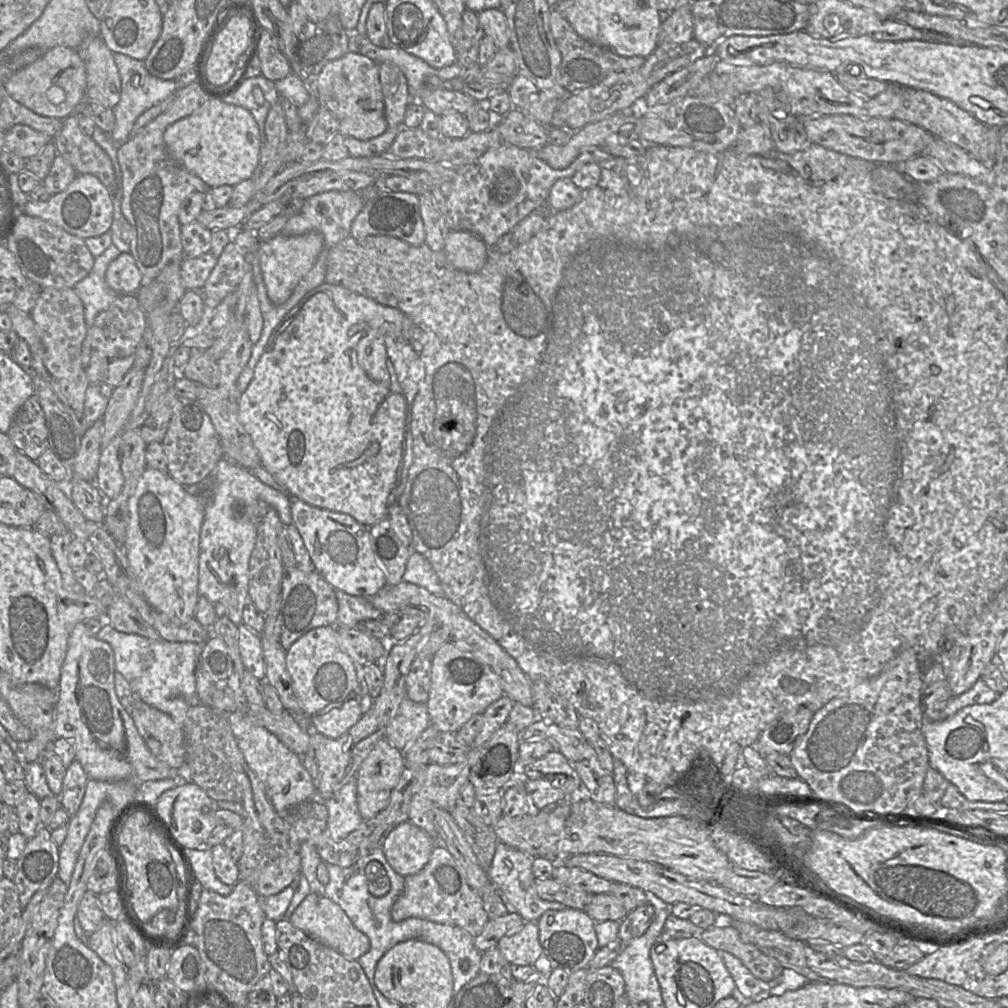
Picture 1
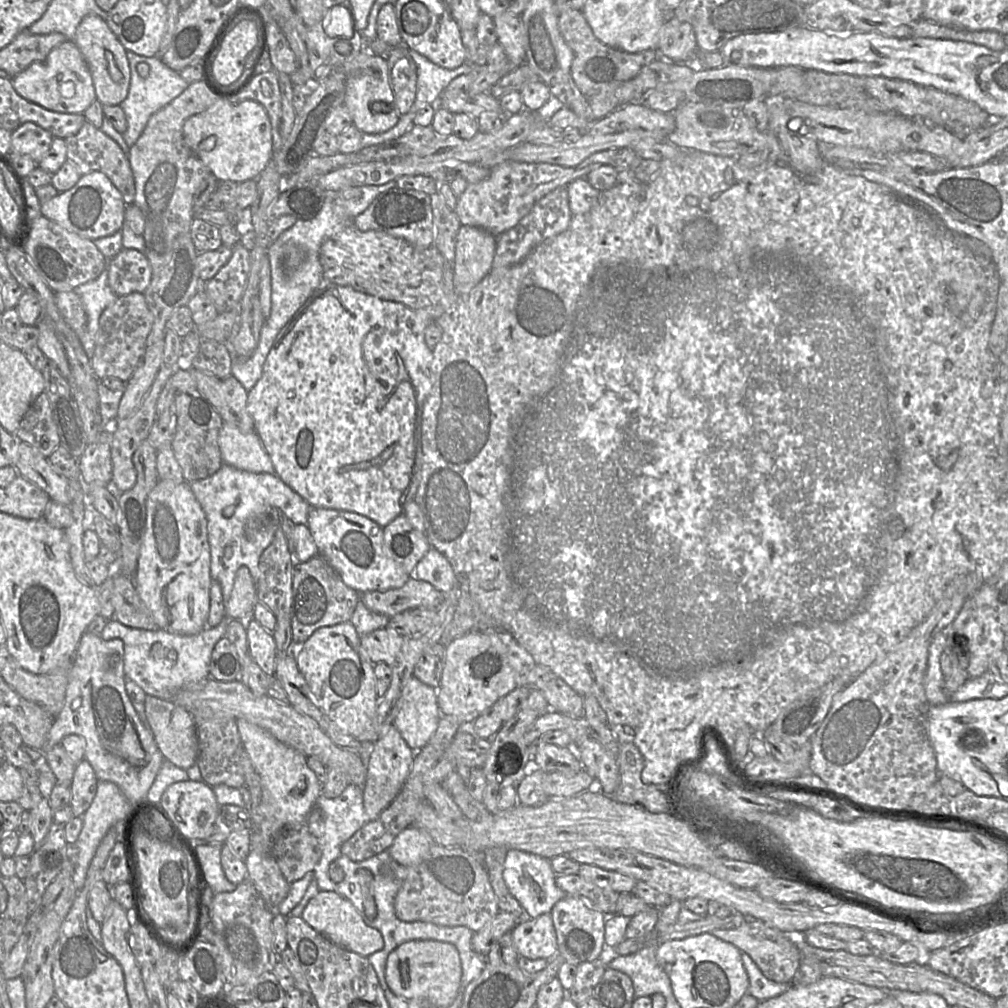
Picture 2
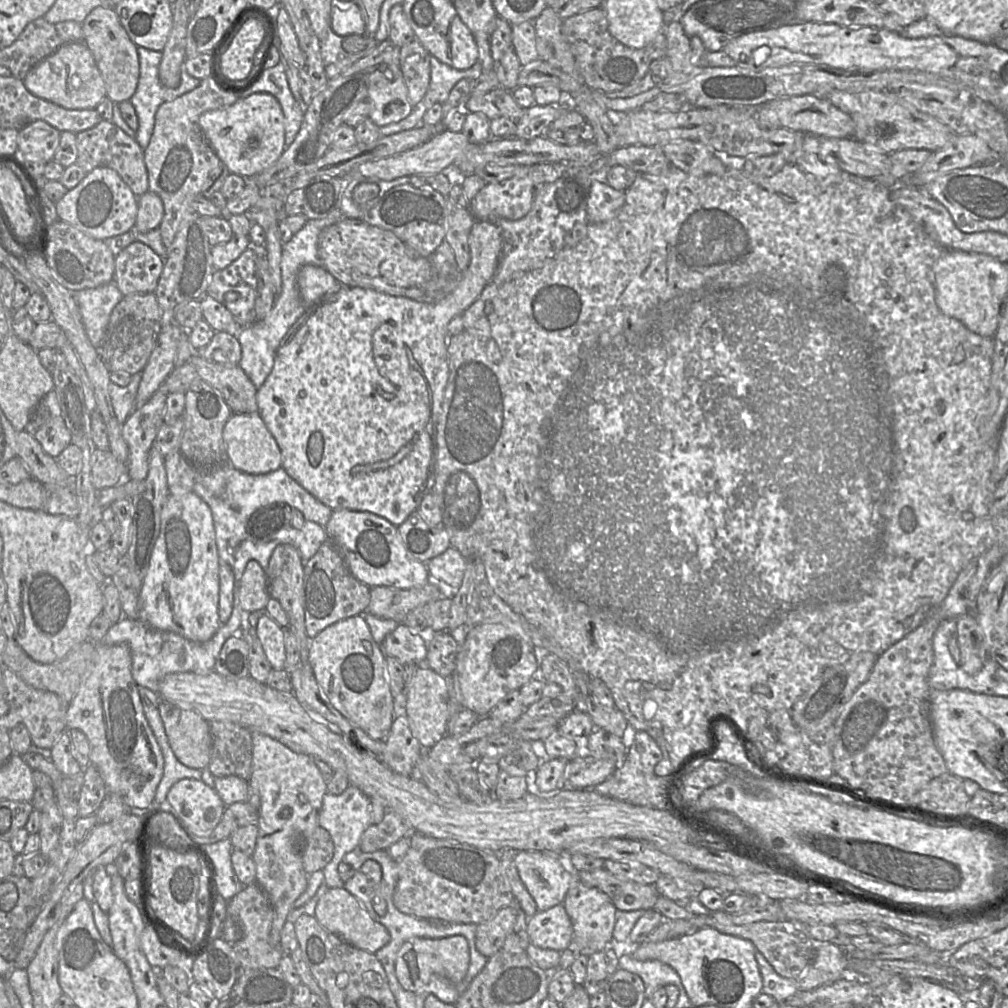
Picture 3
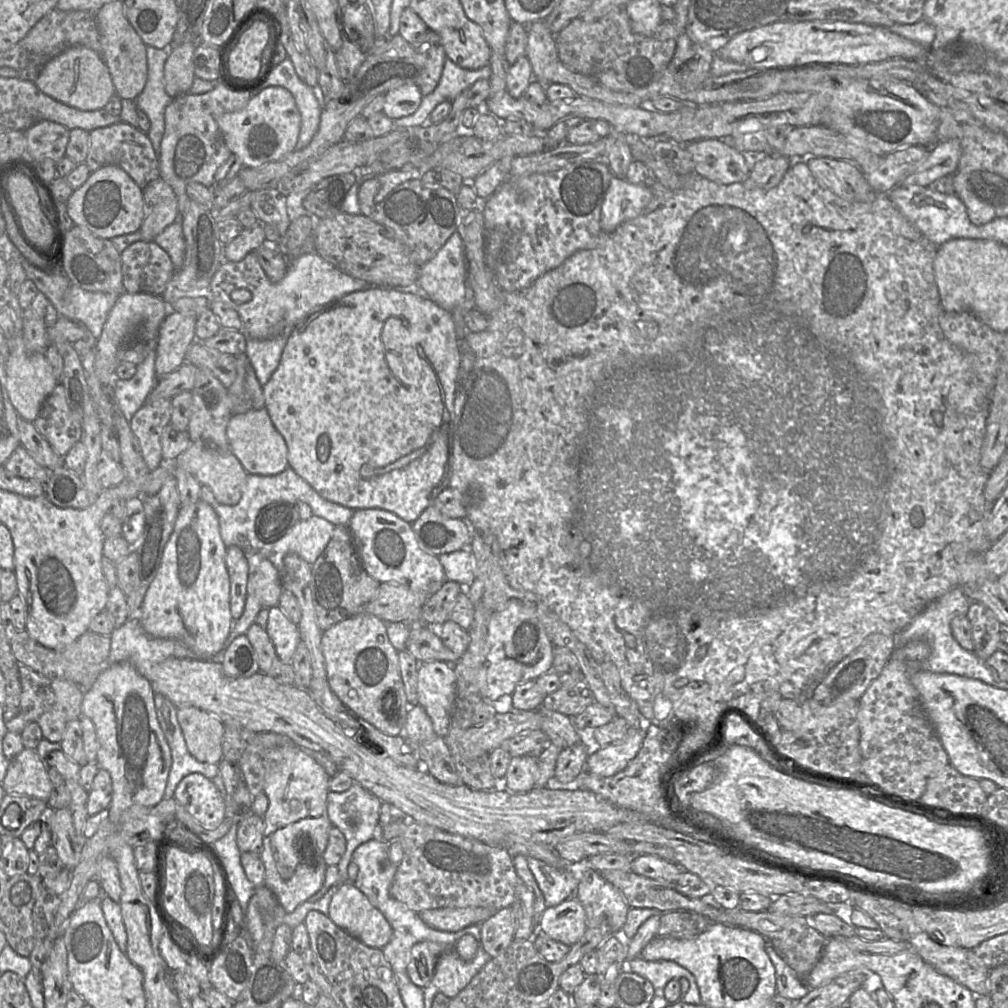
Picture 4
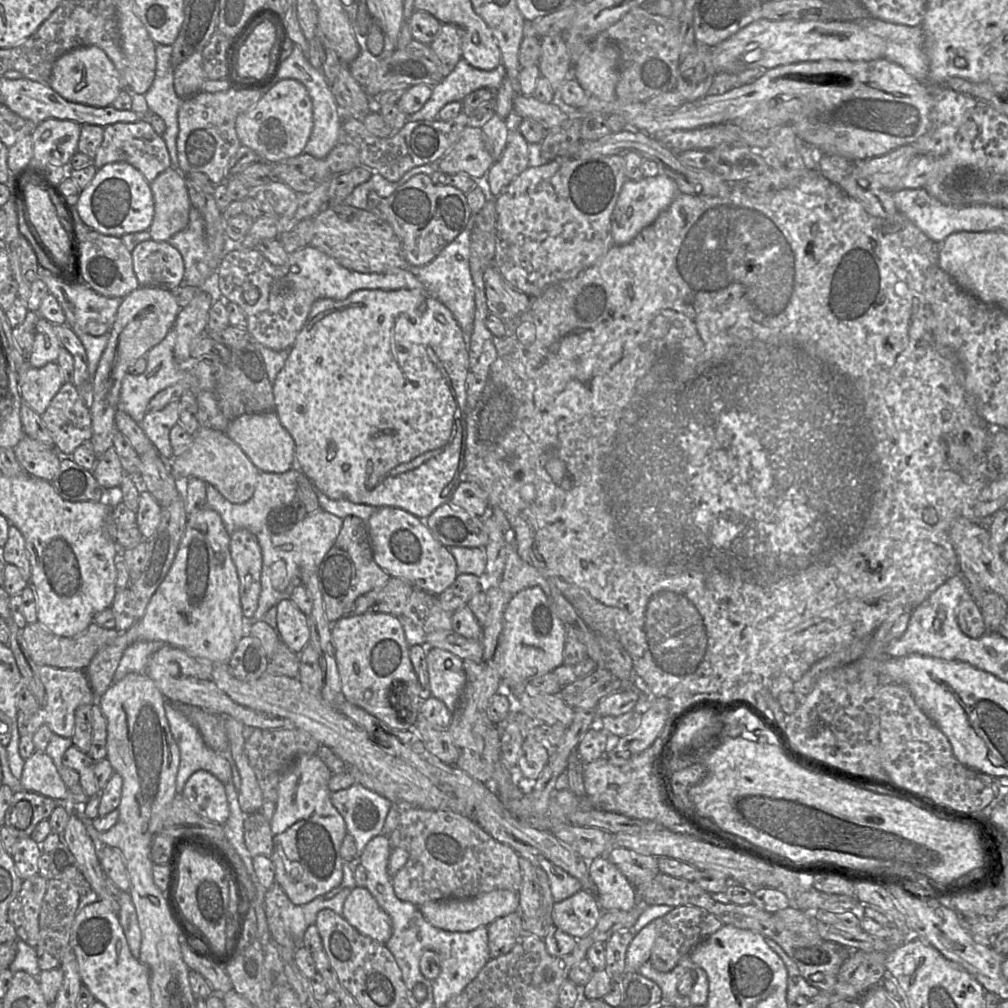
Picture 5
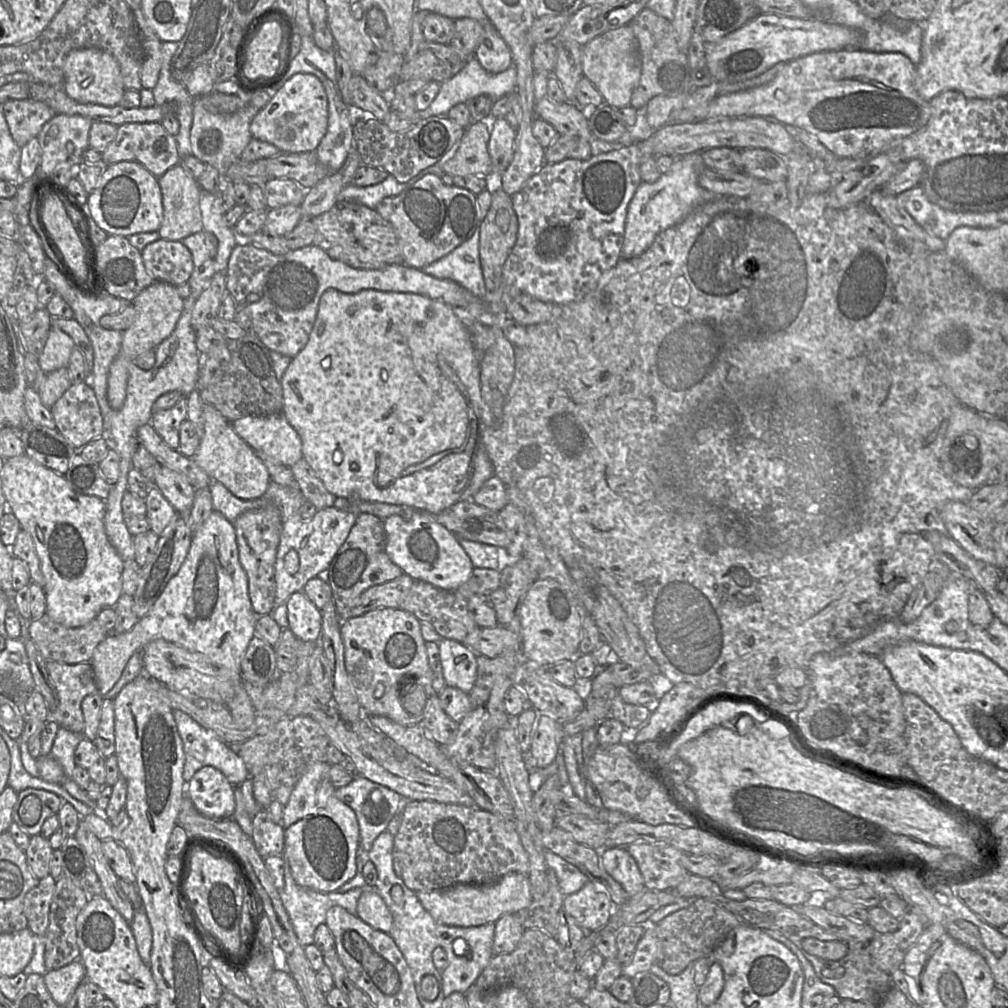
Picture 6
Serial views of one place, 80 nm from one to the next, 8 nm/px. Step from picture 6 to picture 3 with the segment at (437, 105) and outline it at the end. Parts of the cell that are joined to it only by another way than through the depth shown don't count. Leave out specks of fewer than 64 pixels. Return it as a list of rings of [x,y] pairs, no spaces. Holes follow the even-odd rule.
[[[425,56],[425,58],[429,59],[431,66],[430,83],[425,96],[413,107],[411,113],[406,118],[381,127],[381,137],[419,126],[425,112],[434,104],[443,104],[448,99],[452,88],[457,82],[464,78],[475,80],[484,71],[483,66],[478,62],[468,69],[458,70],[440,62],[433,56],[430,58]]]

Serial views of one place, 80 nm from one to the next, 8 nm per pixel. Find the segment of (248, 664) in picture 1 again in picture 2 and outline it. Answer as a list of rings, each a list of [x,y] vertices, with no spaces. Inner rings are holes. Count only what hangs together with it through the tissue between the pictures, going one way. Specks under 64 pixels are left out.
[[[253,620],[247,627],[247,639],[253,660],[265,673],[273,675],[278,651],[272,632]]]

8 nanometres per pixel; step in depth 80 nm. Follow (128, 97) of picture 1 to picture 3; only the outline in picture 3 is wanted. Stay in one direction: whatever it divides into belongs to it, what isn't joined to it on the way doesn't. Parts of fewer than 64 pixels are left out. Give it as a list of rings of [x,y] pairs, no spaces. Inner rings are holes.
[[[138,47],[138,55],[140,61],[139,81],[137,89],[129,102],[134,106],[139,121],[138,129],[134,138],[140,144],[140,146],[145,149],[151,139],[155,125],[155,115],[160,106],[163,103],[172,101],[177,97],[192,91],[197,86],[199,86],[201,80],[190,76],[183,69],[180,85],[177,88],[168,88],[161,82],[159,78],[159,66],[163,58],[162,51],[155,51],[144,47]]]

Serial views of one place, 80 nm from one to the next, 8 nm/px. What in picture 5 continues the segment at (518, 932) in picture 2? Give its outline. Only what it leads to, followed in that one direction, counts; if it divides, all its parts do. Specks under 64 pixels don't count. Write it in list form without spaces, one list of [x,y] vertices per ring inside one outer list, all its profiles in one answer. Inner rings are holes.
[[[582,889],[555,903],[552,919],[557,928],[579,940],[596,927],[602,913],[595,892]]]

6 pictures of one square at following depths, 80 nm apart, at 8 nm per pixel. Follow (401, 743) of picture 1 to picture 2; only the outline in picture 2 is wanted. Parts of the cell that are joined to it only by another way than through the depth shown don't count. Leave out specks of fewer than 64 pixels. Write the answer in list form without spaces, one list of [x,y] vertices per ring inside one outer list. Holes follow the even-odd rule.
[[[412,675],[399,699],[393,726],[408,746],[417,751],[429,742],[440,718],[437,687],[426,685]]]

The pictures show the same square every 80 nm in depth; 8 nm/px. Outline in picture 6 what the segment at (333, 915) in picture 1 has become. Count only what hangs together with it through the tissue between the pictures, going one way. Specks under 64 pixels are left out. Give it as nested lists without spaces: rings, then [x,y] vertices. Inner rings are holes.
[[[370,891],[362,892],[358,899],[356,915],[372,928],[389,933],[393,917],[380,895]]]

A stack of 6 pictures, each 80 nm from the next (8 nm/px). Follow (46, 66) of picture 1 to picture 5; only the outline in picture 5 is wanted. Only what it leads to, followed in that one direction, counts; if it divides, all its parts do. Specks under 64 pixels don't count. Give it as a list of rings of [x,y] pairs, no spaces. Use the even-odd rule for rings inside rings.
[[[81,46],[62,54],[55,61],[47,84],[68,101],[94,107],[110,106],[122,90],[118,70],[97,46]]]

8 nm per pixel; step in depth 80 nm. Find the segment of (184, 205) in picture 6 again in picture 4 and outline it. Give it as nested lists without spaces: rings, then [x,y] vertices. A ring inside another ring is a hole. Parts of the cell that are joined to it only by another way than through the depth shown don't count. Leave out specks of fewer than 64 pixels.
[[[157,178],[143,189],[145,218],[139,229],[143,241],[155,237],[173,224],[178,216],[178,199],[172,187]]]

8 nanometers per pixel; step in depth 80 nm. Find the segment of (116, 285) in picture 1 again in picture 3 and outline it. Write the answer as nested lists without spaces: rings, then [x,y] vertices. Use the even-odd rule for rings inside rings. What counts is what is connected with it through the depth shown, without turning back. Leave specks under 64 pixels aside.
[[[135,241],[115,257],[114,282],[124,296],[154,293],[165,259]]]

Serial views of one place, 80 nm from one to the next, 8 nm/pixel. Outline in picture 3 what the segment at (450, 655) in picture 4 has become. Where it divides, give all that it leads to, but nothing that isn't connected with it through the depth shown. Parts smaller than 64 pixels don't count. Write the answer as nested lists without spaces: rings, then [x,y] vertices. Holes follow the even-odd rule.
[[[399,624],[393,632],[385,637],[380,645],[386,657],[396,658],[403,664],[424,663],[427,655],[426,635],[410,630],[410,628],[404,624]]]

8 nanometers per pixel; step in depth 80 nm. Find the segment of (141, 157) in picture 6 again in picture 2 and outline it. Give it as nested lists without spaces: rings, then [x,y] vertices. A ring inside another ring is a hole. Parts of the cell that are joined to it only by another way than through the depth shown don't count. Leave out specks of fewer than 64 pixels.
[[[86,122],[83,127],[70,137],[65,138],[67,160],[72,161],[82,175],[93,171],[104,173],[121,192],[127,204],[132,204],[135,195],[135,181],[127,152],[100,128]]]

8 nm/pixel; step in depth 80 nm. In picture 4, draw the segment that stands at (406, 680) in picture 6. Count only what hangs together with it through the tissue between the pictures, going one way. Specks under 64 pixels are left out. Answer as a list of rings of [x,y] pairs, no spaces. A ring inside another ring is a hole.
[[[366,612],[358,613],[325,630],[322,634],[321,648],[328,684],[344,706],[382,733],[390,736],[399,735],[405,722],[405,717],[400,717],[399,713],[403,707],[400,689],[404,689],[404,685],[399,670],[399,651],[389,640],[386,622]]]

